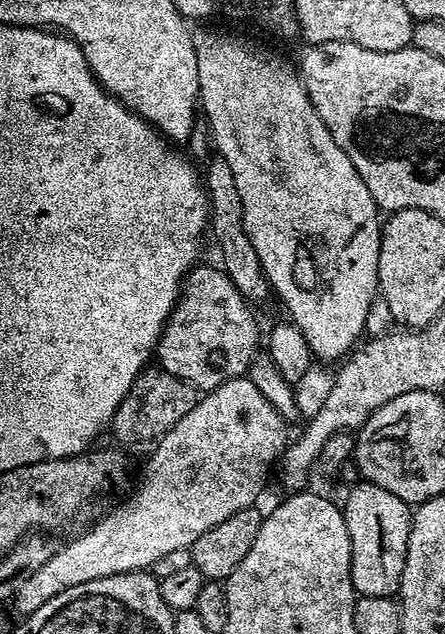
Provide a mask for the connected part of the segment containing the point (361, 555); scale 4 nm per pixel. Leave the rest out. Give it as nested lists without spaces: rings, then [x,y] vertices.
[[[361,481],[348,488],[343,510],[351,537],[351,581],[358,596],[387,598],[401,590],[413,517],[410,504],[379,485]]]

